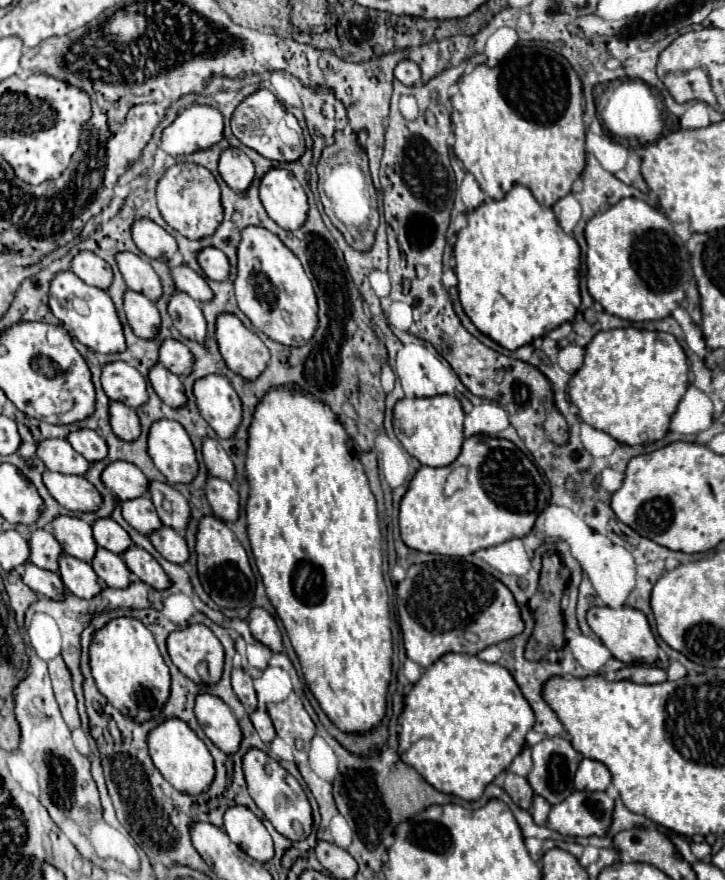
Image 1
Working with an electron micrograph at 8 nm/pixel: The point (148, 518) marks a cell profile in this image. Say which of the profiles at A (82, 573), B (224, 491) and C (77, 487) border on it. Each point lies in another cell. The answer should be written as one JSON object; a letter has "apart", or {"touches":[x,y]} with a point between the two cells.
{"A":"apart","B":"apart","C":"apart"}

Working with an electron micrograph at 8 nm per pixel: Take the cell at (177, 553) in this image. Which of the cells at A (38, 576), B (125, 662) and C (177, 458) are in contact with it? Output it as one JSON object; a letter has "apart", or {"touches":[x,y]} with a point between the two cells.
{"A":"apart","B":"apart","C":"apart"}

